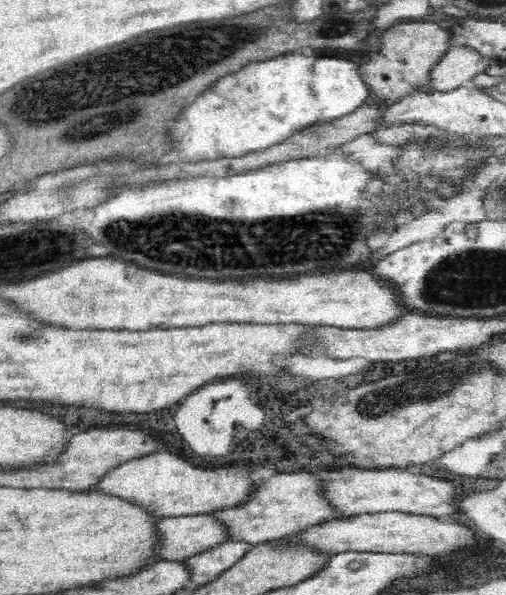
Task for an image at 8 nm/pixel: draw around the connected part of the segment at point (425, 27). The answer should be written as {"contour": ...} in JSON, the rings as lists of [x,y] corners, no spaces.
{"contour":[[[407,22],[383,31],[380,60],[368,60],[360,66],[363,82],[369,86],[370,101],[392,106],[408,94],[430,93],[430,72],[450,51],[450,32],[434,22]]]}

